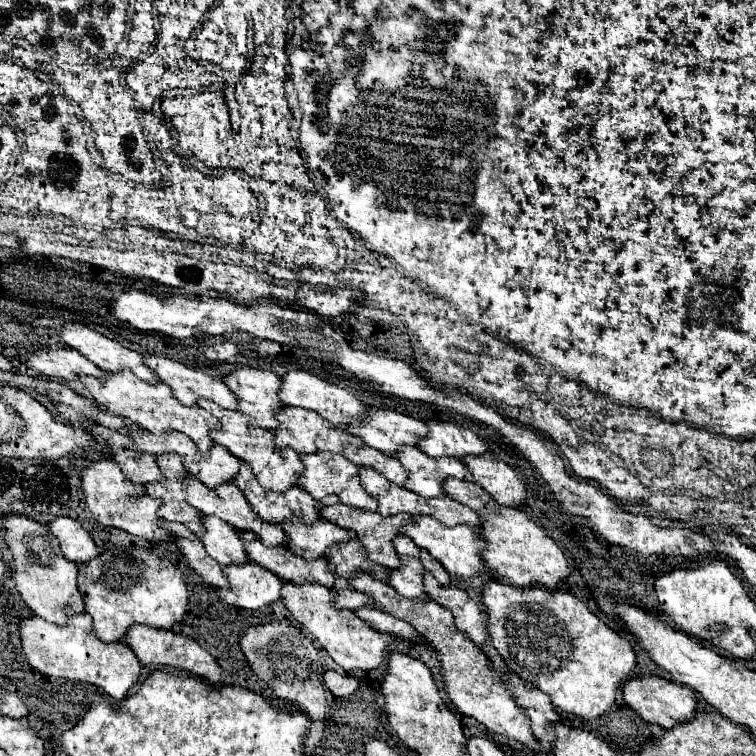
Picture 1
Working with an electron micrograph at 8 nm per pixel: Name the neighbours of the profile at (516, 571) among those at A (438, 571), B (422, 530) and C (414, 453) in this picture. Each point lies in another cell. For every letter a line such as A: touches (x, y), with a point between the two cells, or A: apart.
A: apart
B: touches (483, 548)
C: touches (453, 477)

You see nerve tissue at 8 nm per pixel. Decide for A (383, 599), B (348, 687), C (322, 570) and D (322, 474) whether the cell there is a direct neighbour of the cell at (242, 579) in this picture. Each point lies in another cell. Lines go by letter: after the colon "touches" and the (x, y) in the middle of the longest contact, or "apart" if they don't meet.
A: apart
B: apart
C: touches (266, 568)
D: apart

